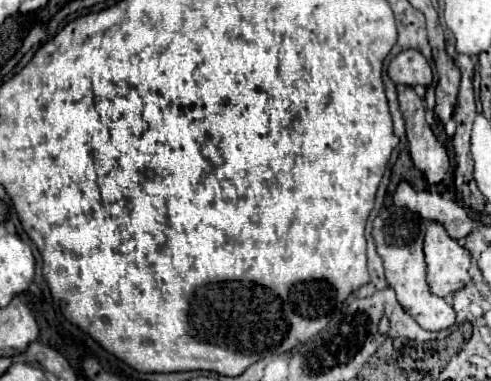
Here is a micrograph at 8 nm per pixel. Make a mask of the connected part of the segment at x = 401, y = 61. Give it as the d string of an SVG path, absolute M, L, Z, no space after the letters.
M417 48L403 50L389 64L389 76L395 84L403 86L429 86L433 80L433 72L429 62Z

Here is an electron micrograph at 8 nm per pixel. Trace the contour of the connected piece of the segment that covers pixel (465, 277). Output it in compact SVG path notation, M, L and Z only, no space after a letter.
M429 224L423 250L427 262L427 282L435 296L449 296L471 282L469 250L453 240L443 224Z

